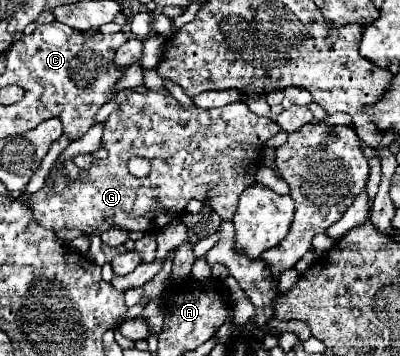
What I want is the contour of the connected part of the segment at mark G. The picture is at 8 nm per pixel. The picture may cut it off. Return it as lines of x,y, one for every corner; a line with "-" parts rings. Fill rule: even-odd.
167,90
155,92
133,92
127,96
115,112
103,122
103,138
101,146
109,152
107,158
93,160
89,170
81,170
77,180
67,178
67,170
61,164
53,164
51,174
45,182
45,186
29,194
27,206
33,212
33,218
37,218
37,224
47,226
47,230
59,230
59,228
75,228
83,234
103,234
105,230
119,228
127,232
155,232
155,228
163,228
171,222
175,222
185,212
185,204
195,198
201,200
205,206
213,208
223,220
231,220
237,208
239,194
255,184
255,172
261,166
261,150
265,148
265,142
273,138
279,132
279,124
275,124
269,118
255,116
245,102
233,102
221,108
203,110
197,106
183,106
179,104
-
133,156
143,156
151,162
151,174
147,178
135,178
127,170
127,162
-
61,172
67,186
59,194
53,190
53,178

